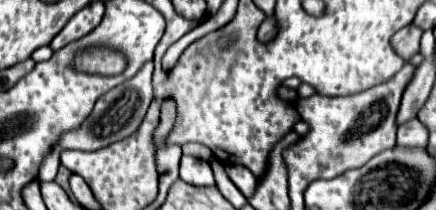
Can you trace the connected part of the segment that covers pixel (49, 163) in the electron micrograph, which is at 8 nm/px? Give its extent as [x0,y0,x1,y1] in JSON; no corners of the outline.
[37,62,153,182]

